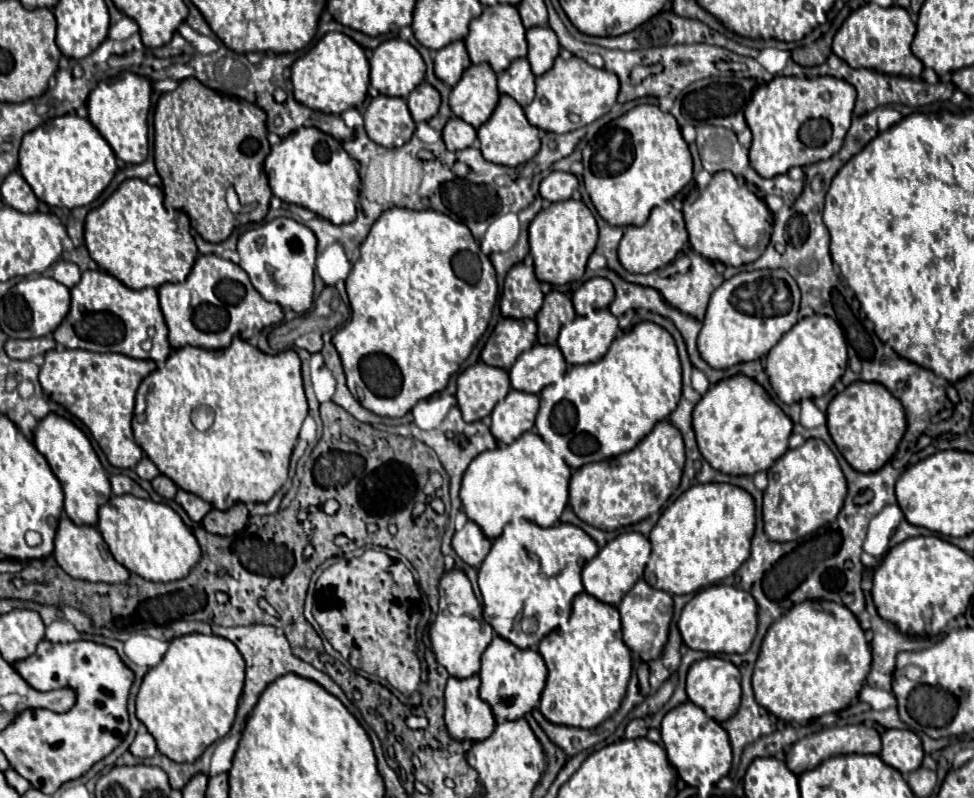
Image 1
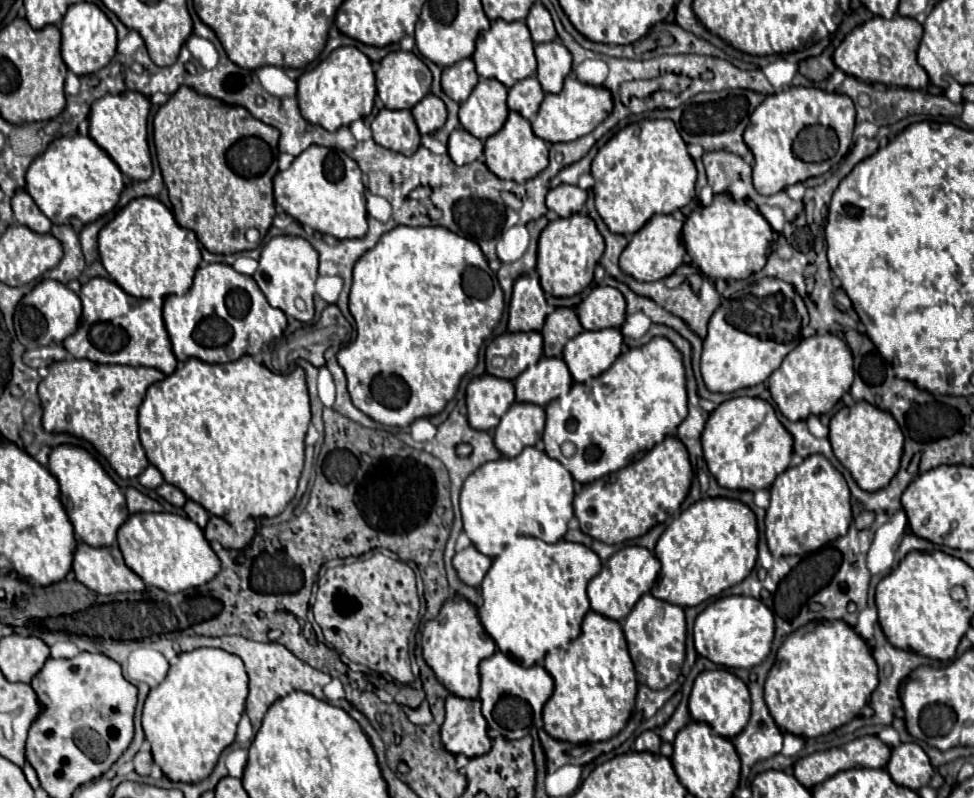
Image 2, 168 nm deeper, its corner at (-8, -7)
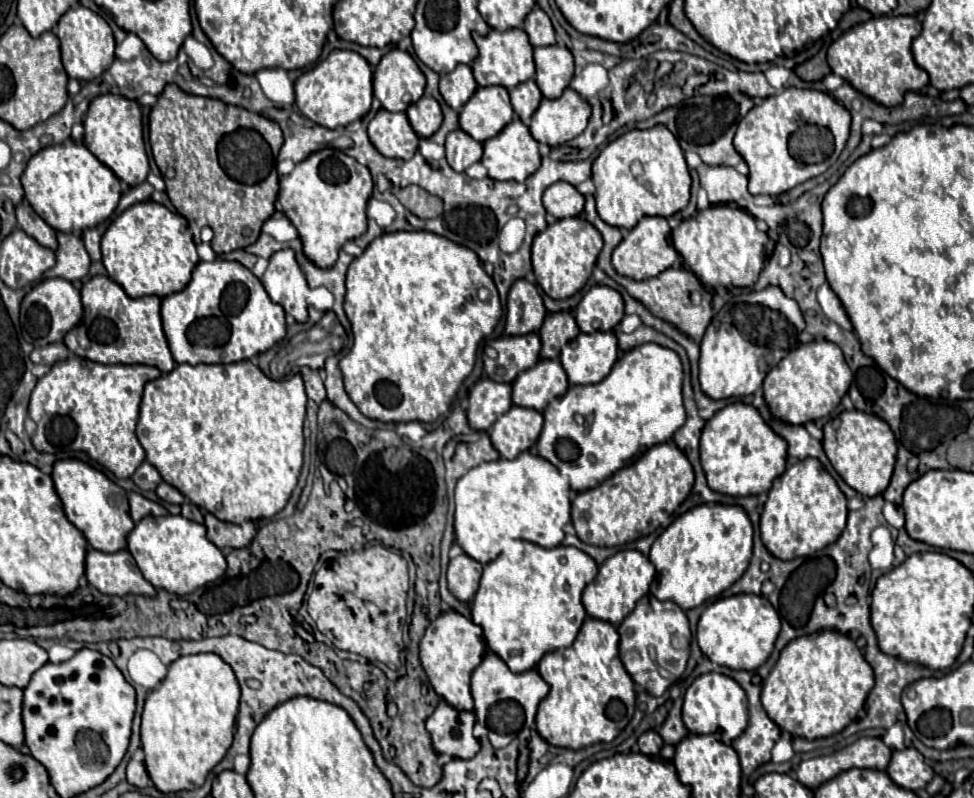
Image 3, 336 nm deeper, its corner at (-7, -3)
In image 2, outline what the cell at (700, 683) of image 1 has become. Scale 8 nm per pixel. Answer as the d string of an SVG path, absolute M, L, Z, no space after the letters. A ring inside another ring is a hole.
M715 669L715 671L703 671L697 675L693 683L693 691L689 697L689 713L693 721L709 723L711 729L717 735L723 735L727 739L735 737L749 721L751 713L751 699L747 685L727 669Z

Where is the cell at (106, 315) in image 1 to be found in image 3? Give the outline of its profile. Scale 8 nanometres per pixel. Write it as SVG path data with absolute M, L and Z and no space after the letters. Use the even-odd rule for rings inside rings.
M102 275L92 277L82 287L82 303L86 309L84 329L86 329L86 349L80 347L78 329L68 331L64 343L78 357L86 357L96 363L124 363L124 365L152 365L160 371L168 373L174 369L174 359L166 343L166 335L162 331L160 319L161 298L156 295L146 295L132 299L124 293L124 289Z

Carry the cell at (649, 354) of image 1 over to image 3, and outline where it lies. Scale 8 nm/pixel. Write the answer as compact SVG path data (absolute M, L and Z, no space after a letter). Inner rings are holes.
M646 343L624 353L600 383L572 385L562 399L548 403L542 415L544 429L536 443L538 455L558 467L574 491L588 491L636 461L650 447L672 439L684 425L682 363L674 351ZM560 437L570 437L578 443L580 457L576 463L556 459L554 443Z

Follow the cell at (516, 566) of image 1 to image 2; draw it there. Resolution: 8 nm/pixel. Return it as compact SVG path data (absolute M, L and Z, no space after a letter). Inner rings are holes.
M525 535L515 537L501 551L501 555L493 559L493 565L481 583L481 597L483 597L483 605L479 607L481 623L505 655L511 655L515 661L523 663L525 667L541 663L551 649L563 647L581 633L581 621L589 611L587 583L599 571L601 571L599 555L593 549L585 547L583 543L571 543L565 539L557 543L545 543L537 537L525 537Z

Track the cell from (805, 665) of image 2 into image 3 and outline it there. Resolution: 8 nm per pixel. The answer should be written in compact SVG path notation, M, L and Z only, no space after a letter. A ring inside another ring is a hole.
M820 631L816 637L798 637L790 641L782 653L774 669L764 681L762 687L762 707L768 717L790 735L814 741L822 737L830 737L840 733L846 725L850 725L858 711L862 709L866 695L874 687L874 673L872 667L862 657L860 649L842 633L836 631Z

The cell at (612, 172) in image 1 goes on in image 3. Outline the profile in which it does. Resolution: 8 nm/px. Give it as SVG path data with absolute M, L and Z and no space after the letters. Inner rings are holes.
M650 127L650 129L642 129L642 131L634 129L634 131L624 133L618 139L614 139L612 143L608 143L600 151L600 155L594 159L592 181L596 185L594 197L596 197L598 215L614 227L632 229L646 215L670 217L670 215L682 211L690 199L690 171L688 171L684 153L682 153L678 141L674 139L674 135L670 135L670 131L666 131L666 127Z

